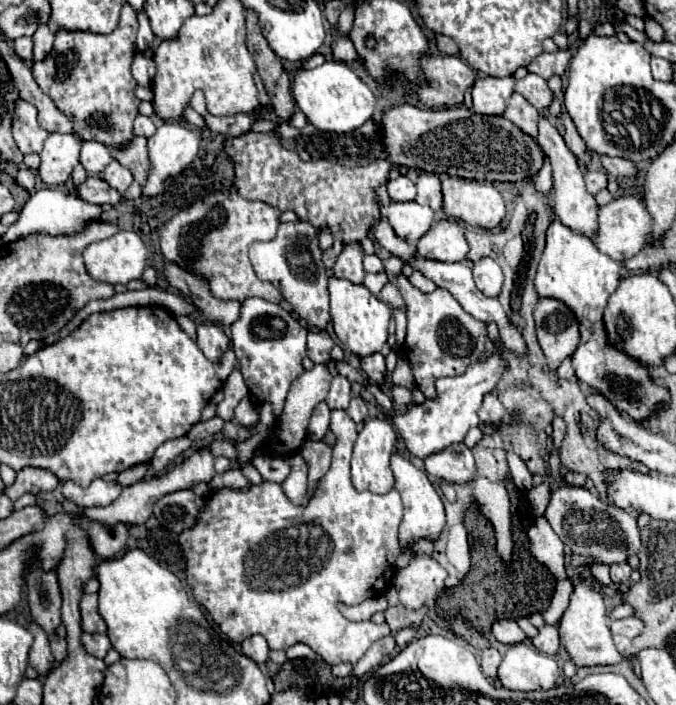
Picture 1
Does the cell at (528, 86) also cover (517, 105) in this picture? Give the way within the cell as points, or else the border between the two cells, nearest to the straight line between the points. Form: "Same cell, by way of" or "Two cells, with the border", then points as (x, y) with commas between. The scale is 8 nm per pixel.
Two cells, with the border (515, 91), (524, 96), (539, 111)

